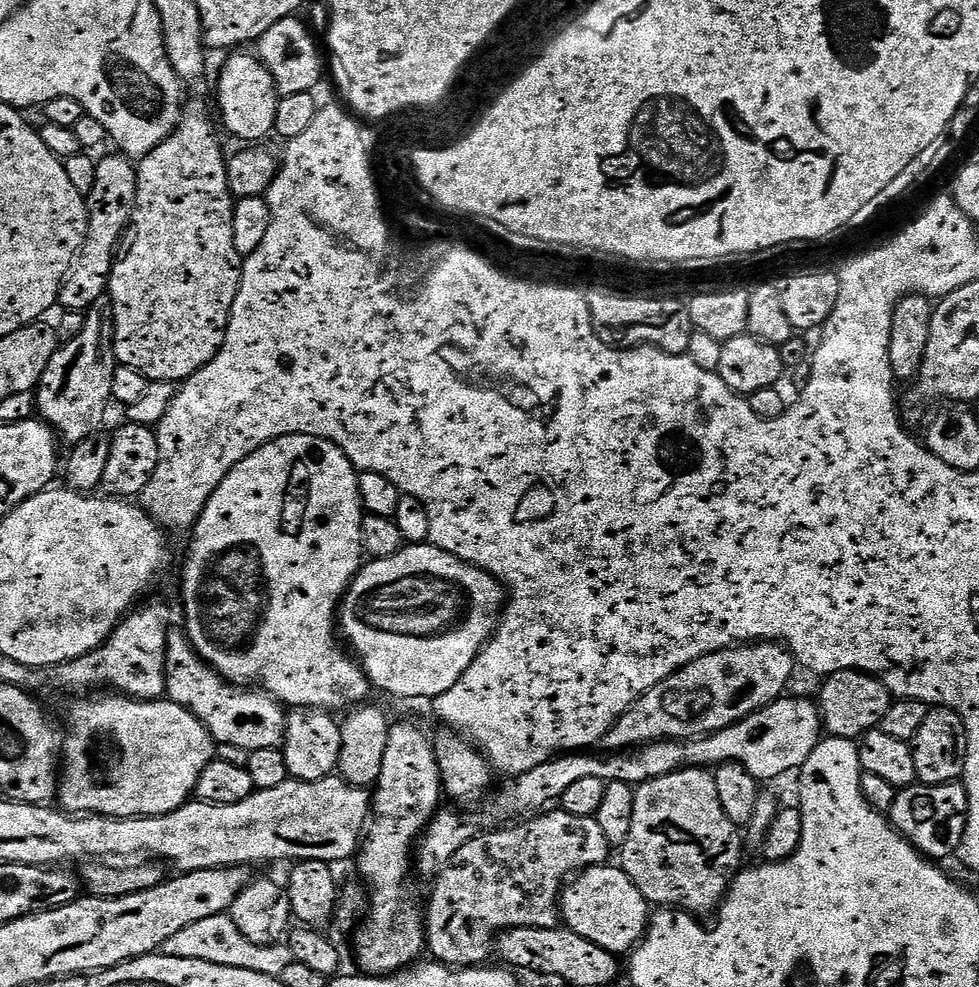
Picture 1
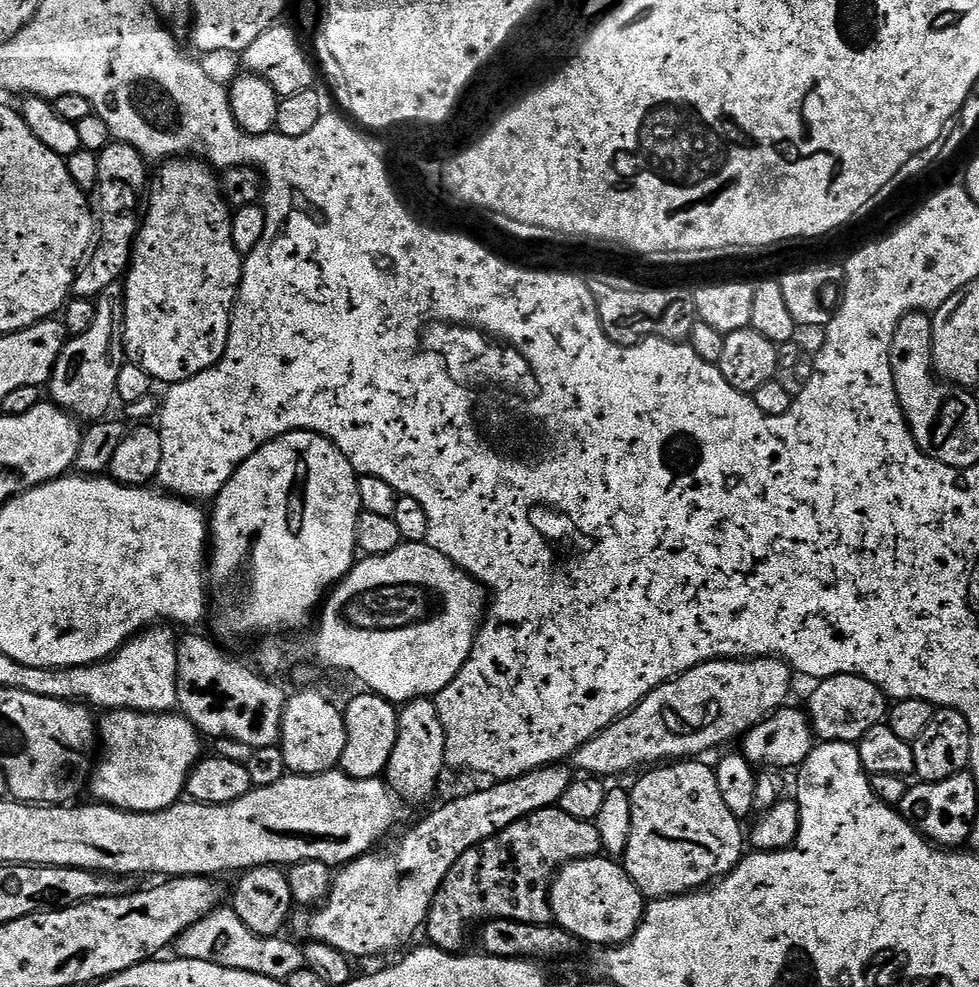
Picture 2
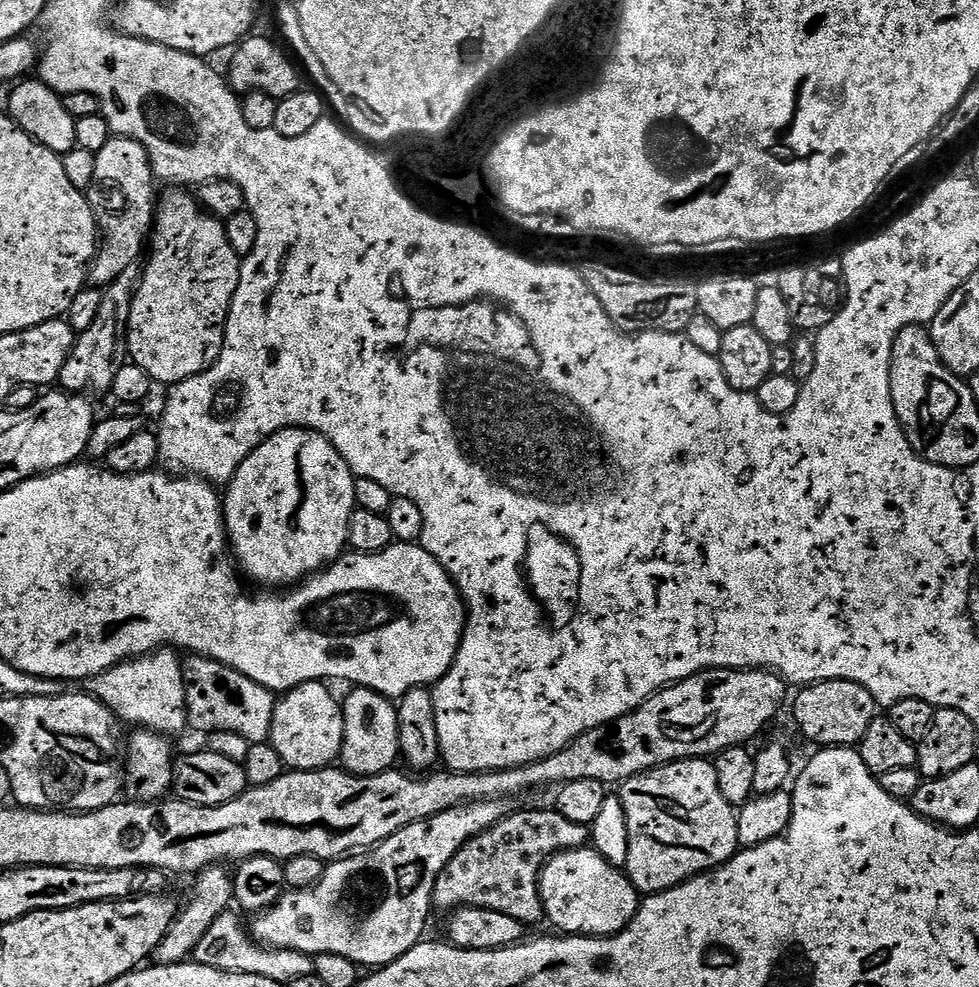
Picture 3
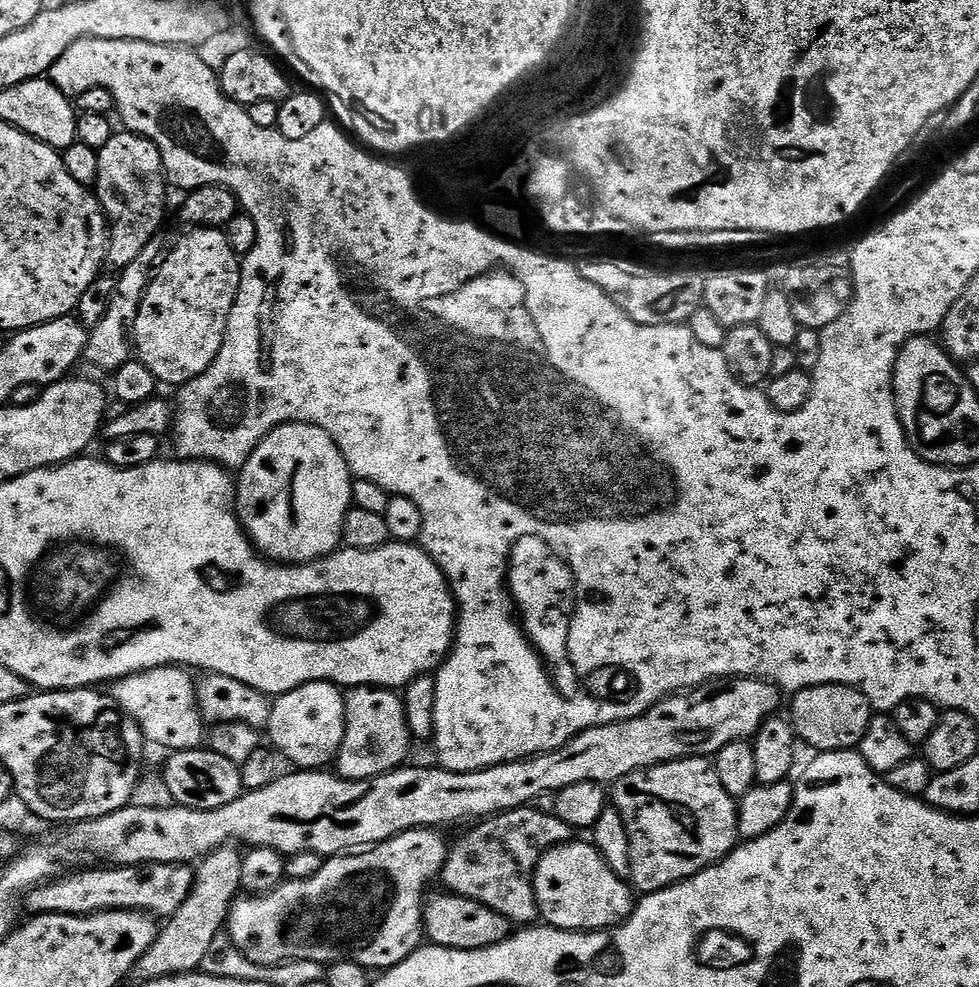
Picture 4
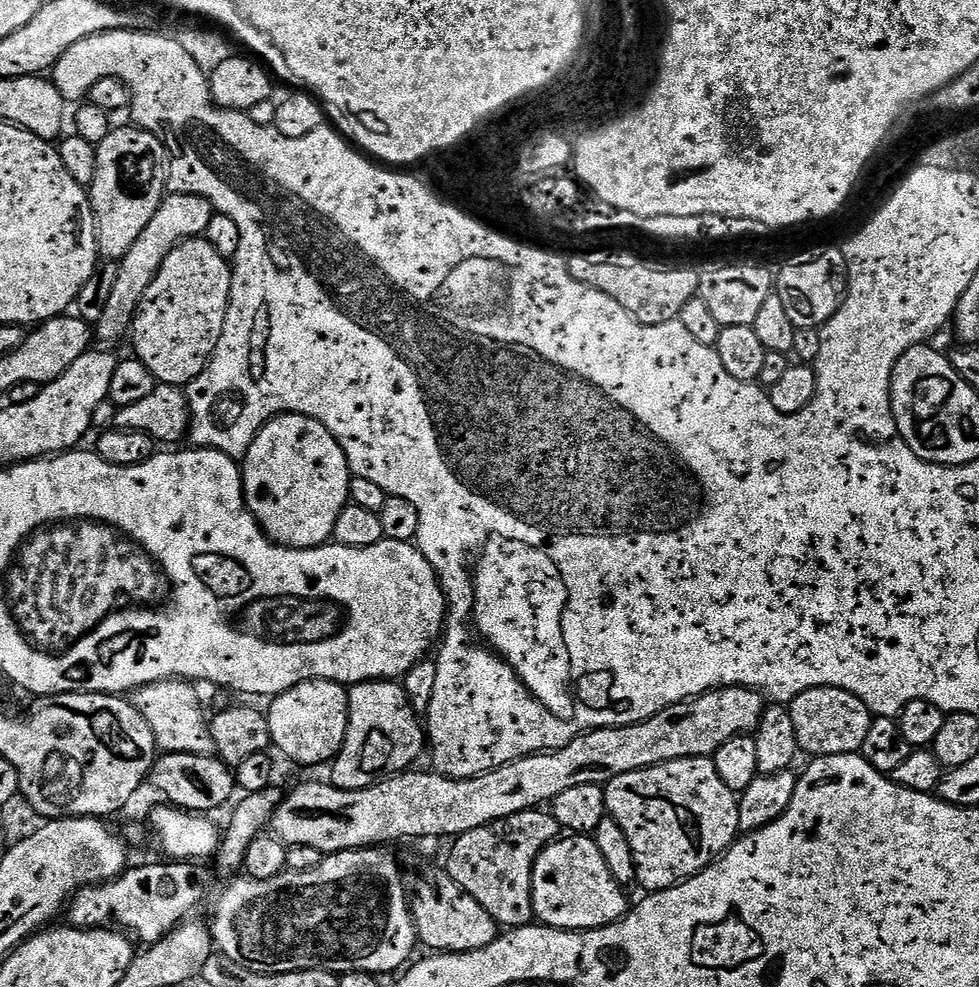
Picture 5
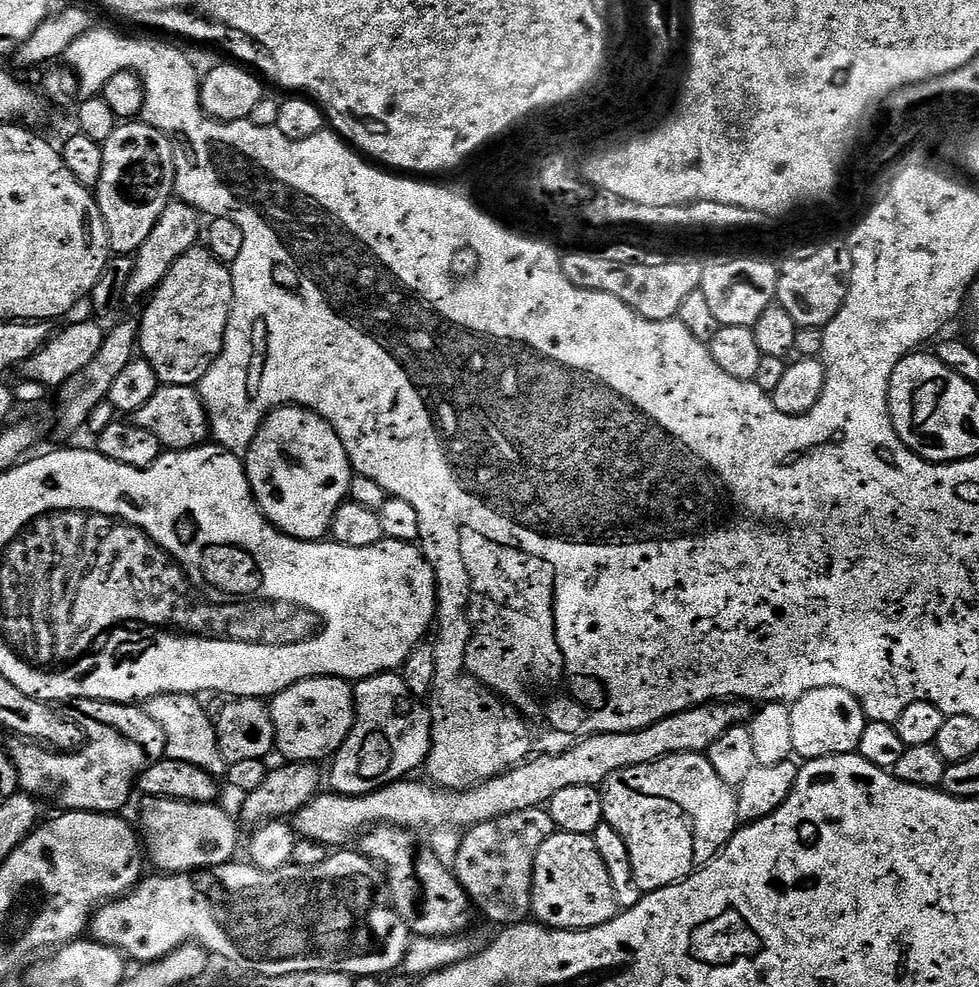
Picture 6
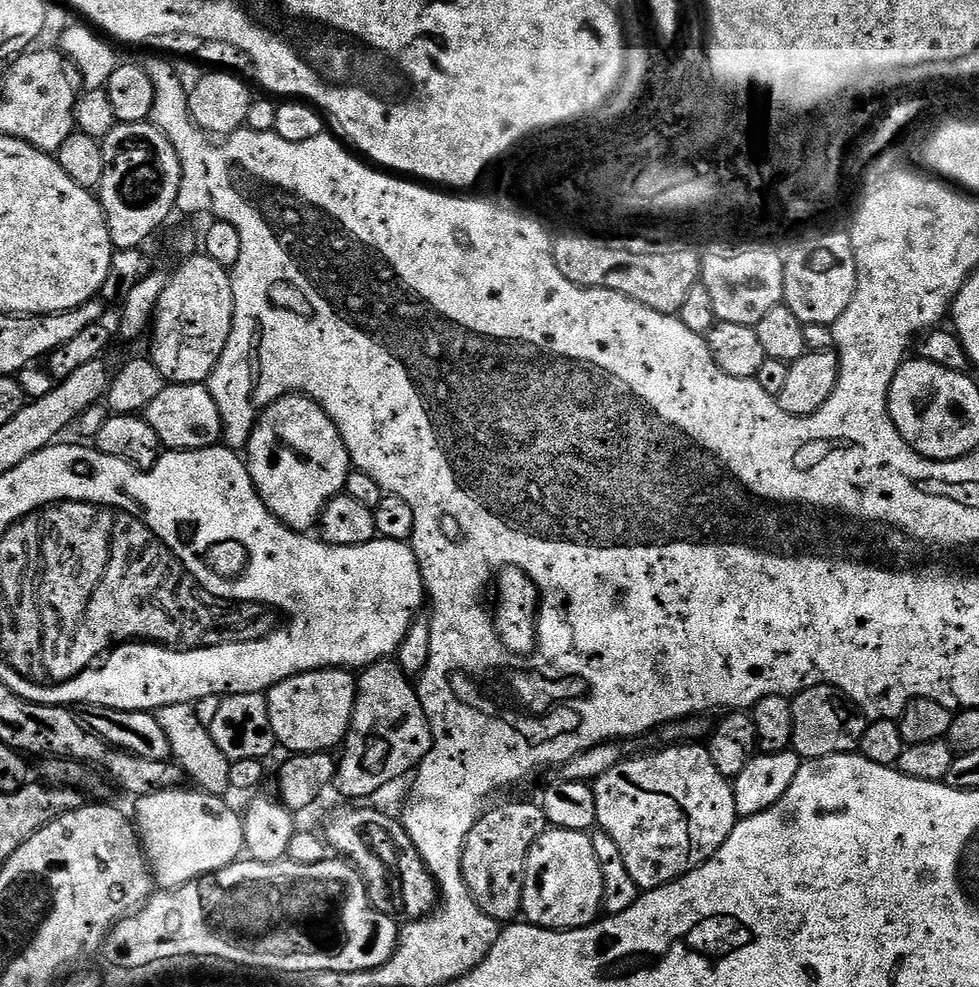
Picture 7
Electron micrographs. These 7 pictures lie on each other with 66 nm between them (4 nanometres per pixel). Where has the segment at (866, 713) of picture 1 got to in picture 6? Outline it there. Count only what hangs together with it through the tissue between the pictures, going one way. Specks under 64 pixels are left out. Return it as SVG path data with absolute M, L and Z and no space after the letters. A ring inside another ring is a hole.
M826 686L802 694L802 698L792 701L790 707L794 753L801 761L817 760L823 756L850 756L859 749L862 730L866 730L869 719L854 694Z

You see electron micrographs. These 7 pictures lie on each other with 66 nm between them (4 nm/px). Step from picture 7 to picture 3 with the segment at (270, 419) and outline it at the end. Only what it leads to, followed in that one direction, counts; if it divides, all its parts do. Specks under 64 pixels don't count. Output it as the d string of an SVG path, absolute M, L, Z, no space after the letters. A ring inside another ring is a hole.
M284 428L280 432L275 432L266 442L262 442L262 446L255 448L250 454L250 458L246 458L246 462L242 462L242 466L238 466L238 470L232 475L231 480L226 485L228 493L225 491L222 496L226 535L231 555L238 565L239 571L245 577L248 575L250 579L257 580L260 584L288 584L284 586L296 586L309 574L315 574L340 559L342 553L348 548L350 518L357 509L356 495L354 494L356 481L357 477L352 475L350 466L344 461L342 454L338 454L338 450L322 434L312 432L308 428Z

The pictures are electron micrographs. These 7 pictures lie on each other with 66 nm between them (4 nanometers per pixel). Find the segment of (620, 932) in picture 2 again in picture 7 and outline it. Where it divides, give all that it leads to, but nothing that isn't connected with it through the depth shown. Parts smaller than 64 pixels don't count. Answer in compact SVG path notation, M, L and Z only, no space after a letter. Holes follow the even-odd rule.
M549 827L530 846L522 890L522 916L540 928L584 928L596 923L604 907L602 870L589 833Z

